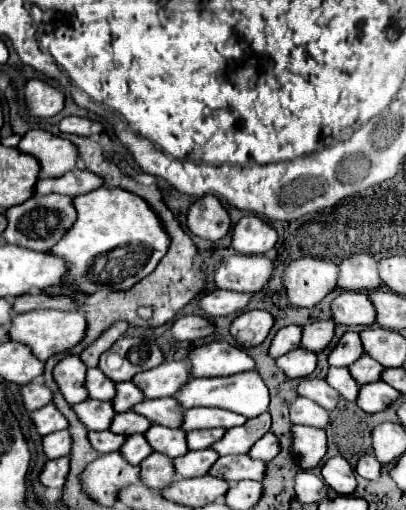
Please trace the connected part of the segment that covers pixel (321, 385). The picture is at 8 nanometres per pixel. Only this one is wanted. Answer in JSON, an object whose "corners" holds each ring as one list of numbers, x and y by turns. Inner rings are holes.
{"corners":[[311,376,303,378,299,382,297,392,299,392,299,396,305,396,305,398,317,402,325,410,333,410,337,406,337,402,341,400,341,394,335,392,333,388,329,388,325,378,311,378]]}

